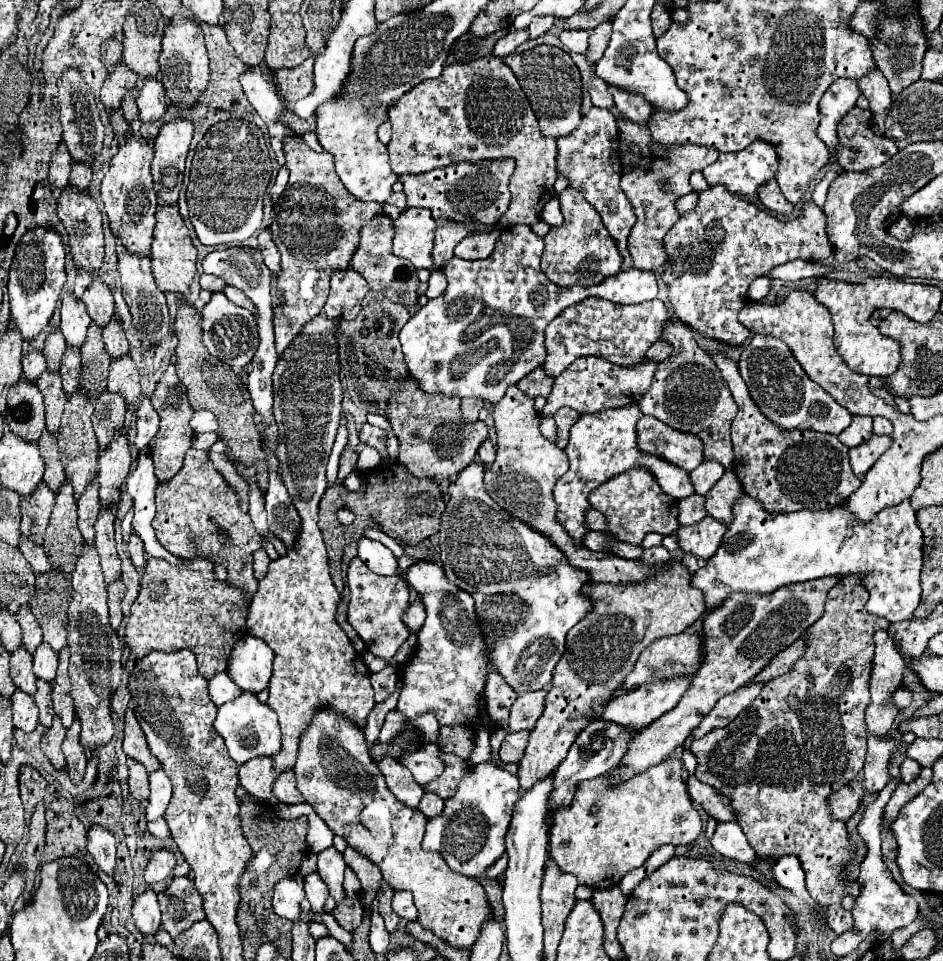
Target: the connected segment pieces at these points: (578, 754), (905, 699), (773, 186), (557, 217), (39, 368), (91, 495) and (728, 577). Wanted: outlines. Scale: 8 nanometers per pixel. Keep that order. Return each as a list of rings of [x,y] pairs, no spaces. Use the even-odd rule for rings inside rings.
[[[604,718],[588,724],[588,728],[584,728],[578,734],[576,742],[570,746],[564,762],[556,768],[556,780],[554,780],[556,784],[554,784],[554,792],[552,792],[552,798],[550,798],[550,808],[554,810],[556,806],[570,804],[574,788],[580,780],[592,780],[596,776],[602,776],[604,772],[612,772],[620,764],[620,760],[624,758],[626,748],[632,742],[634,736],[636,734],[630,732],[628,728],[624,728],[620,724],[612,724],[610,720],[604,720]]]
[[[898,686],[898,688],[894,688],[892,692],[890,692],[890,702],[898,708],[898,710],[902,710],[904,706],[908,706],[910,702],[912,702],[912,690],[910,688],[906,688],[906,686]]]
[[[774,180],[766,182],[760,190],[758,190],[758,198],[760,202],[772,210],[772,212],[782,212],[782,214],[788,214],[788,212],[794,212],[794,206],[782,196],[778,184]]]
[[[552,196],[552,200],[546,202],[540,218],[542,218],[550,228],[562,224],[562,212],[560,212],[560,204],[558,204],[558,198],[556,198],[556,196]]]
[[[28,352],[22,358],[22,370],[24,370],[24,378],[30,382],[36,382],[40,378],[42,372],[46,372],[46,360],[42,358],[40,352]]]
[[[94,478],[90,482],[88,490],[78,500],[78,528],[84,536],[84,542],[92,544],[92,546],[96,542],[94,524],[96,524],[98,512],[100,512],[100,500],[98,500],[98,484],[96,484],[96,478]]]
[[[744,496],[734,504],[734,522],[724,534],[718,552],[692,576],[692,586],[704,594],[704,614],[688,626],[688,632],[704,640],[702,620],[708,612],[724,604],[734,592],[768,594],[782,586],[806,582],[822,576],[866,574],[864,586],[870,592],[866,610],[888,622],[912,618],[920,604],[920,572],[924,558],[924,538],[910,500],[884,508],[872,522],[856,524],[842,506],[830,510],[800,510],[792,514],[770,514],[754,498]]]

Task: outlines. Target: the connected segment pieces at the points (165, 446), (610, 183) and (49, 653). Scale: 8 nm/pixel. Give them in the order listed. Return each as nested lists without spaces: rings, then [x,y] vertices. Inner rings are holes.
[[[170,364],[168,370],[162,374],[162,378],[160,378],[160,382],[158,382],[150,400],[156,408],[156,412],[160,414],[160,430],[154,436],[154,440],[148,444],[148,450],[150,450],[150,456],[154,460],[158,480],[170,480],[182,468],[184,454],[192,446],[192,440],[194,440],[194,432],[188,424],[194,410],[188,402],[188,394],[186,394],[184,384],[180,384],[180,378],[176,376],[176,366],[174,364]]]
[[[592,108],[588,114],[584,114],[582,124],[576,130],[572,130],[568,136],[556,142],[558,142],[558,172],[566,174],[570,180],[570,186],[580,190],[584,198],[602,216],[604,226],[608,228],[610,236],[616,240],[620,248],[620,254],[624,256],[622,270],[628,270],[632,266],[632,260],[626,250],[626,240],[636,222],[636,214],[632,212],[632,204],[628,204],[628,198],[624,196],[620,188],[622,166],[620,166],[620,144],[618,144],[616,118],[604,108]]]
[[[42,642],[34,656],[34,674],[46,682],[52,682],[56,678],[56,668],[58,668],[58,654],[46,642]]]

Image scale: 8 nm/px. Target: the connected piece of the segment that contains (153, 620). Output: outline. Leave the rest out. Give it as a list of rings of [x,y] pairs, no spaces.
[[[204,558],[184,560],[182,568],[170,566],[164,560],[148,560],[140,580],[140,594],[132,606],[124,634],[124,642],[134,660],[142,660],[152,650],[174,652],[192,648],[204,678],[210,680],[214,674],[226,672],[230,644],[234,646],[246,634],[248,602],[244,602],[238,588],[228,588],[226,582],[218,582],[212,572],[214,564]]]

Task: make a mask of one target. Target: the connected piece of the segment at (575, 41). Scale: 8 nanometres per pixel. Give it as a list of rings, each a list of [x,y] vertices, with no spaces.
[[[562,30],[558,34],[566,50],[580,52],[580,54],[588,52],[588,36],[590,36],[590,30]]]

